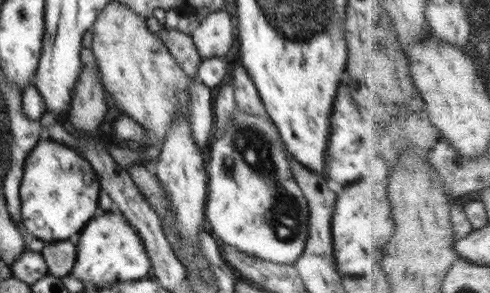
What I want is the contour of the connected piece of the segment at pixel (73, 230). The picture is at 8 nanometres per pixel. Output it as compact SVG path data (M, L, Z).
M52 139L39 140L26 158L19 187L23 227L45 243L70 239L96 215L101 190L96 172L82 154Z

